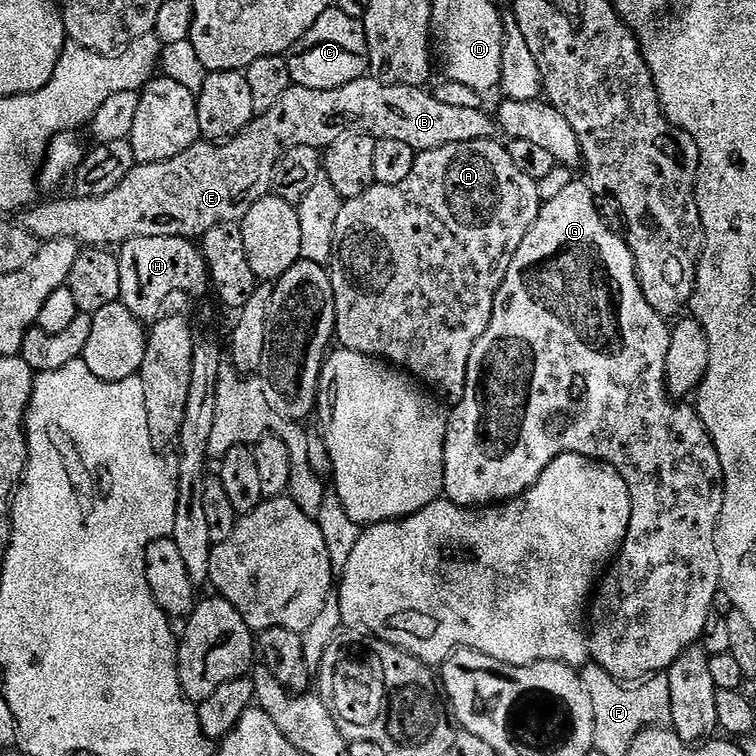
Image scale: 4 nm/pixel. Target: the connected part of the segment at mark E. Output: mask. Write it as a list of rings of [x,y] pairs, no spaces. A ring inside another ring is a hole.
[[[365,78],[341,88],[310,90],[290,87],[269,112],[259,113],[252,123],[232,139],[198,142],[190,146],[190,150],[178,154],[178,158],[170,158],[161,164],[137,164],[134,170],[130,170],[130,174],[126,174],[126,178],[122,178],[122,182],[118,182],[118,186],[114,186],[114,190],[110,190],[110,194],[102,194],[102,198],[71,198],[52,200],[49,204],[37,203],[23,213],[22,227],[41,242],[75,242],[80,246],[119,246],[134,236],[202,238],[206,230],[214,226],[243,221],[250,206],[269,195],[276,163],[288,149],[306,146],[313,150],[323,150],[350,132],[359,132],[361,136],[370,136],[375,141],[403,142],[404,84],[383,84],[381,80]]]

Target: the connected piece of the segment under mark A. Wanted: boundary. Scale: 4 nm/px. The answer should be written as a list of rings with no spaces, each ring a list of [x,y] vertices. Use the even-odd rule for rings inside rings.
[[[493,138],[493,139],[491,139],[491,140],[475,140],[475,141],[474,141],[474,142],[458,142],[458,143],[457,143],[457,144],[451,144],[451,145],[450,145],[450,146],[442,146],[442,147],[441,147],[441,148],[435,148],[435,149],[434,149],[434,150],[430,150],[430,151],[429,151],[429,152],[422,152],[422,153],[419,153],[419,155],[417,155],[417,158],[416,158],[416,161],[415,161],[415,162],[414,162],[414,170],[410,170],[410,174],[409,174],[409,175],[408,175],[408,177],[406,177],[406,182],[398,182],[398,186],[386,186],[386,185],[385,185],[385,184],[382,184],[382,185],[379,185],[379,187],[377,187],[377,188],[376,188],[376,189],[375,189],[375,190],[373,190],[373,191],[370,191],[370,192],[364,192],[364,193],[363,193],[363,194],[361,194],[361,196],[354,196],[354,197],[351,197],[351,198],[348,198],[348,199],[345,199],[345,200],[344,200],[344,201],[343,201],[343,203],[341,203],[341,206],[340,206],[340,213],[339,213],[339,214],[338,214],[338,222],[337,222],[337,223],[336,223],[336,225],[335,225],[335,226],[334,226],[334,246],[333,246],[333,247],[332,247],[332,263],[331,263],[331,265],[330,265],[330,275],[331,275],[331,277],[332,277],[332,289],[333,289],[333,290],[334,290],[334,306],[335,306],[335,307],[336,307],[336,331],[335,331],[335,333],[334,333],[334,336],[335,336],[335,339],[336,339],[336,340],[337,340],[337,341],[339,341],[339,340],[340,340],[340,341],[339,341],[339,343],[340,343],[340,344],[341,344],[341,345],[343,345],[343,347],[346,347],[346,348],[348,348],[348,349],[349,349],[349,350],[351,350],[351,351],[352,351],[352,352],[360,352],[360,353],[361,353],[361,354],[363,354],[363,356],[374,356],[374,357],[376,357],[376,359],[378,359],[378,360],[382,360],[382,361],[385,361],[385,362],[387,362],[387,363],[388,363],[388,364],[389,364],[389,365],[392,365],[392,366],[395,366],[395,367],[396,367],[396,368],[397,368],[397,369],[400,369],[400,370],[403,370],[403,371],[404,371],[404,372],[405,372],[405,373],[407,373],[407,375],[408,375],[408,376],[409,376],[409,377],[412,377],[412,378],[415,378],[415,379],[416,379],[416,380],[417,380],[417,381],[419,381],[419,383],[420,383],[420,384],[421,384],[421,385],[423,385],[423,387],[424,387],[424,388],[425,388],[425,389],[427,389],[427,391],[428,391],[428,392],[429,392],[429,393],[431,393],[431,395],[433,395],[433,396],[435,396],[435,397],[436,397],[436,399],[437,399],[437,400],[439,400],[439,401],[440,401],[440,403],[441,403],[441,405],[444,405],[444,406],[455,406],[455,405],[458,405],[458,404],[460,404],[460,403],[461,403],[461,402],[462,402],[462,398],[463,398],[463,397],[464,397],[464,395],[465,395],[465,394],[466,394],[466,374],[467,374],[467,373],[468,373],[468,363],[469,363],[469,362],[470,362],[470,354],[471,354],[471,353],[472,353],[472,351],[473,351],[473,350],[474,350],[474,346],[475,346],[475,345],[476,345],[476,343],[477,343],[477,342],[478,342],[478,338],[482,338],[482,334],[483,334],[483,333],[484,333],[484,331],[485,331],[485,330],[486,330],[486,326],[487,326],[487,325],[488,325],[488,323],[489,323],[489,322],[490,322],[490,318],[491,318],[491,317],[492,317],[492,311],[493,311],[493,310],[494,310],[494,298],[495,298],[495,297],[496,297],[496,295],[497,295],[497,294],[498,294],[498,290],[499,290],[499,289],[500,289],[500,287],[501,287],[501,286],[502,286],[502,282],[503,282],[503,281],[504,281],[504,279],[505,279],[505,278],[506,278],[506,270],[510,270],[510,262],[511,262],[511,261],[512,261],[512,259],[513,259],[513,258],[514,258],[514,254],[515,254],[515,253],[516,253],[516,251],[517,251],[517,250],[518,250],[518,246],[522,246],[522,238],[526,238],[526,234],[527,234],[527,233],[528,233],[528,231],[529,231],[529,230],[530,230],[530,226],[534,226],[534,222],[535,222],[535,221],[536,221],[536,219],[537,219],[537,218],[538,218],[538,214],[539,214],[539,213],[540,213],[540,205],[541,205],[541,203],[542,203],[542,195],[541,195],[541,196],[540,196],[540,188],[541,188],[541,185],[540,185],[540,184],[539,184],[539,183],[537,183],[537,181],[535,181],[535,180],[531,180],[531,179],[530,179],[530,178],[526,178],[526,174],[522,174],[522,172],[521,172],[521,171],[520,171],[520,170],[518,170],[518,168],[517,168],[517,167],[516,167],[516,166],[514,166],[514,160],[513,160],[513,159],[512,159],[512,158],[510,158],[510,154],[509,154],[509,153],[508,153],[508,149],[507,149],[507,147],[505,147],[505,145],[504,145],[504,144],[503,144],[503,143],[502,143],[502,144],[501,144],[501,145],[500,145],[500,144],[499,144],[499,142],[498,142],[498,141],[499,141],[499,139],[496,139],[496,138]]]

